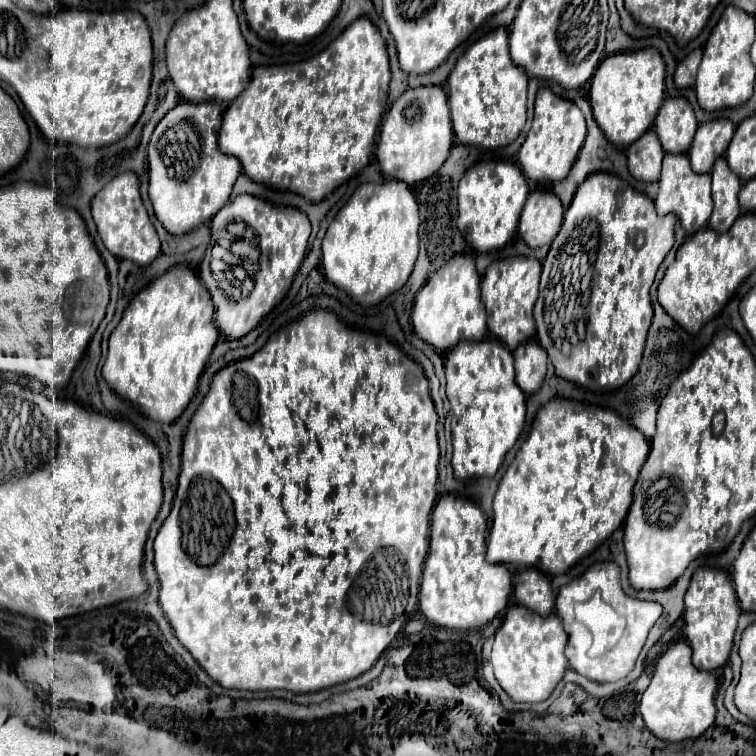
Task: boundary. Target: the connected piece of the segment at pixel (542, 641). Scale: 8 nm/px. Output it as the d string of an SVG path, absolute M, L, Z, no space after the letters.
M523 605L509 607L503 625L495 633L491 651L491 663L497 683L515 703L541 703L549 699L567 671L567 659L563 653L565 643L567 633L563 631L561 619L557 615L539 617Z

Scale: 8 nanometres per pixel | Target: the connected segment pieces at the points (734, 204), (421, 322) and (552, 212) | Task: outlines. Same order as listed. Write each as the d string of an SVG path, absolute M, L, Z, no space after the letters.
M719 157L713 165L711 171L713 177L713 215L709 219L709 227L725 233L733 225L733 221L741 215L741 207L737 201L739 189L741 189L741 179L729 169L727 161Z
M455 255L441 269L429 275L425 287L417 293L411 323L415 333L439 351L453 349L457 341L481 341L487 337L487 313L481 301L481 277L475 269L475 259L471 255Z
M533 191L519 221L519 235L529 247L541 247L555 239L563 223L563 205L549 191Z

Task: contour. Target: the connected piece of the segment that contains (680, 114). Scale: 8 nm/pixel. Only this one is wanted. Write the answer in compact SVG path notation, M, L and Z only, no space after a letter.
M685 97L665 99L655 119L655 133L665 153L687 153L697 131L697 119Z

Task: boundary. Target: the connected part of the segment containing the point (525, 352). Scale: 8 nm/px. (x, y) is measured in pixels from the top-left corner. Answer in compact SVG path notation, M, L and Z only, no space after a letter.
M531 339L523 345L519 345L513 351L515 357L515 381L521 387L525 395L533 395L539 391L545 371L547 371L547 353L541 349L541 345Z

